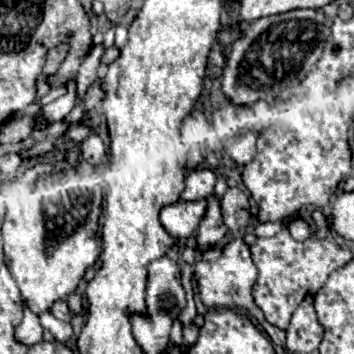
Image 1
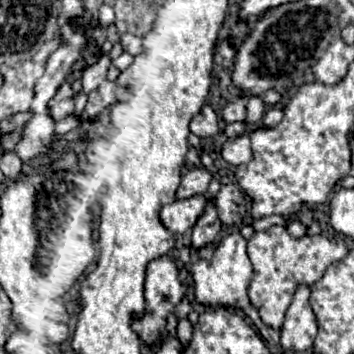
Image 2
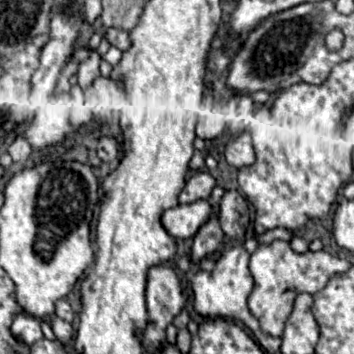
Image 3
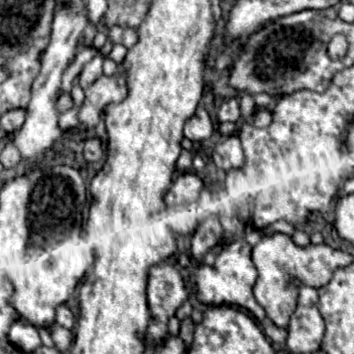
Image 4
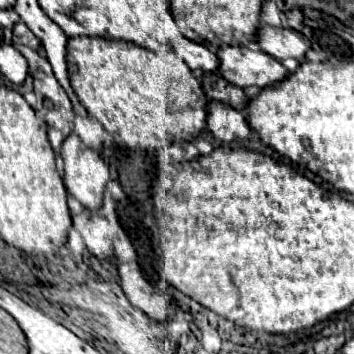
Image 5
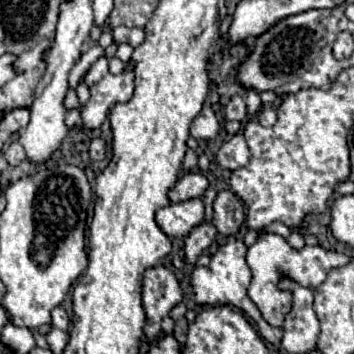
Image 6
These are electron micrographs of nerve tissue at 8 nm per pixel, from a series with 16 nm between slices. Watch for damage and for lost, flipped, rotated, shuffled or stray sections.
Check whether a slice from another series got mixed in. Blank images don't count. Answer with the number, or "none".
5

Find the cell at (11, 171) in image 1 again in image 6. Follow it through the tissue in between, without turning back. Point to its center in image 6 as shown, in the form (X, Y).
(15, 154)

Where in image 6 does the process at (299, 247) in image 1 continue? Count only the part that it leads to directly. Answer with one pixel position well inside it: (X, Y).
(271, 258)

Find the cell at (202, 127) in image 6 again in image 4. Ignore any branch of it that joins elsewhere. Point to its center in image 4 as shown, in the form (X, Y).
(199, 127)

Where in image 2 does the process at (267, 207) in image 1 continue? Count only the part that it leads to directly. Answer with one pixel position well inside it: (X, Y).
(297, 163)

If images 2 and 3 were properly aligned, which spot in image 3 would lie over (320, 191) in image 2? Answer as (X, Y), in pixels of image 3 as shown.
(321, 202)

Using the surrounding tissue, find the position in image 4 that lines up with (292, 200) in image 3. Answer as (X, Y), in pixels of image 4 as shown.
(291, 194)

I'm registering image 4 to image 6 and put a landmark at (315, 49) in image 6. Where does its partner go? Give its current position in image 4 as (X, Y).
(309, 50)

